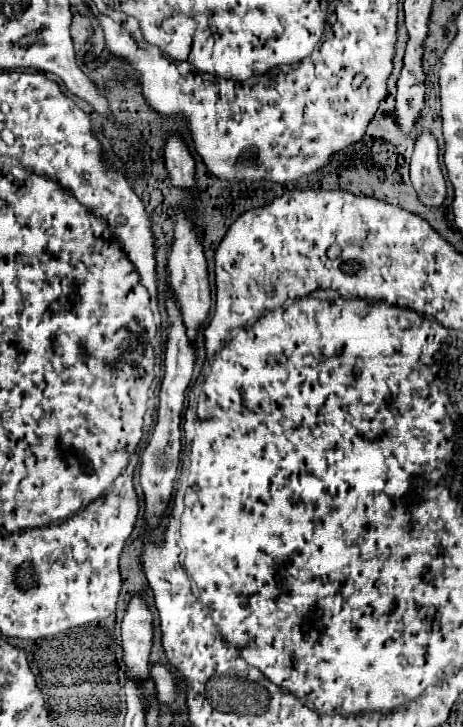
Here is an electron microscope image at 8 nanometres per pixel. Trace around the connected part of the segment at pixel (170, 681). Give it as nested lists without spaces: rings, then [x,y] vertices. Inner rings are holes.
[[[154,664],[150,668],[150,674],[152,674],[154,682],[156,682],[156,696],[158,696],[158,700],[164,702],[164,704],[170,704],[176,698],[176,690],[178,690],[176,688],[176,678],[170,672],[170,668],[164,666],[164,664]]]

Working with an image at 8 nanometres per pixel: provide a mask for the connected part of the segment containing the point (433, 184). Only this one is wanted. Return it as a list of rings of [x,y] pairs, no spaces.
[[[420,130],[416,138],[410,162],[410,178],[418,198],[426,206],[442,206],[446,198],[446,184],[440,168],[440,146],[430,130]]]

